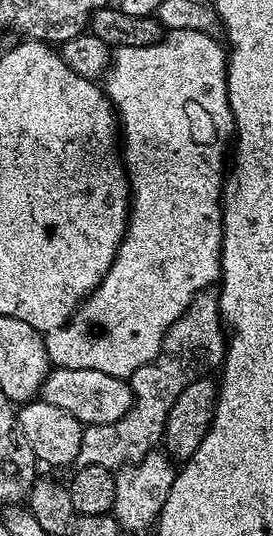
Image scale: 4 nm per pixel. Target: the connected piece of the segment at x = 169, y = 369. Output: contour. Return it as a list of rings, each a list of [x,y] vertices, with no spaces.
[[[210,289],[201,291],[194,296],[186,312],[168,329],[162,354],[157,355],[148,365],[140,365],[140,369],[128,377],[130,390],[134,392],[134,404],[128,413],[124,413],[120,421],[87,426],[83,430],[77,462],[83,467],[100,465],[121,469],[144,459],[163,442],[168,409],[172,409],[176,397],[180,397],[182,390],[195,378],[194,366],[198,359],[206,359],[209,355],[225,356],[227,342],[217,294]]]

